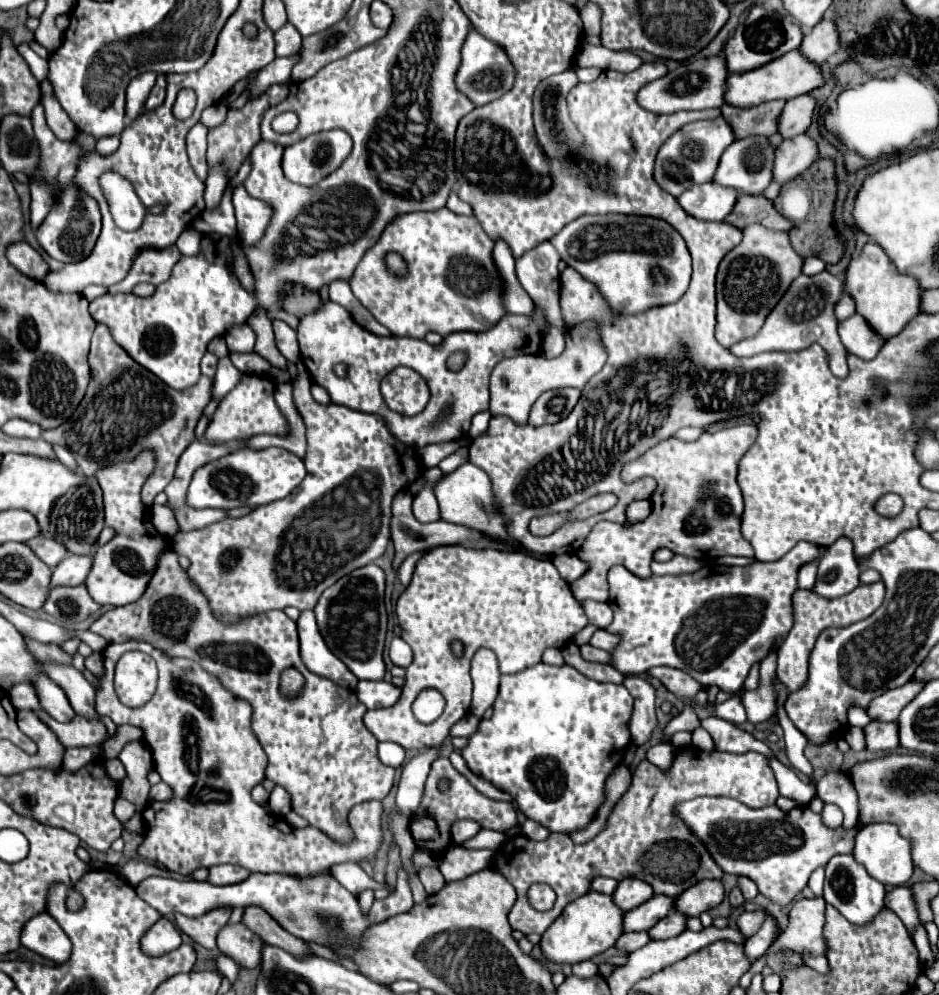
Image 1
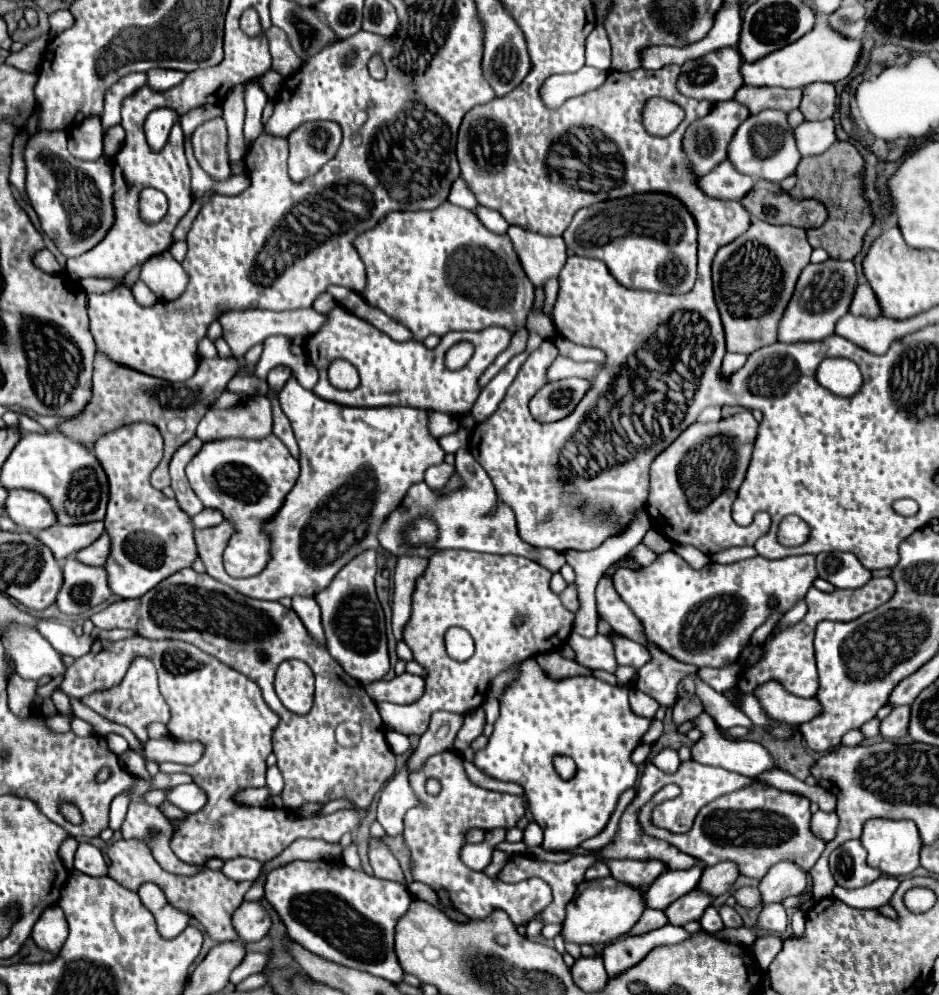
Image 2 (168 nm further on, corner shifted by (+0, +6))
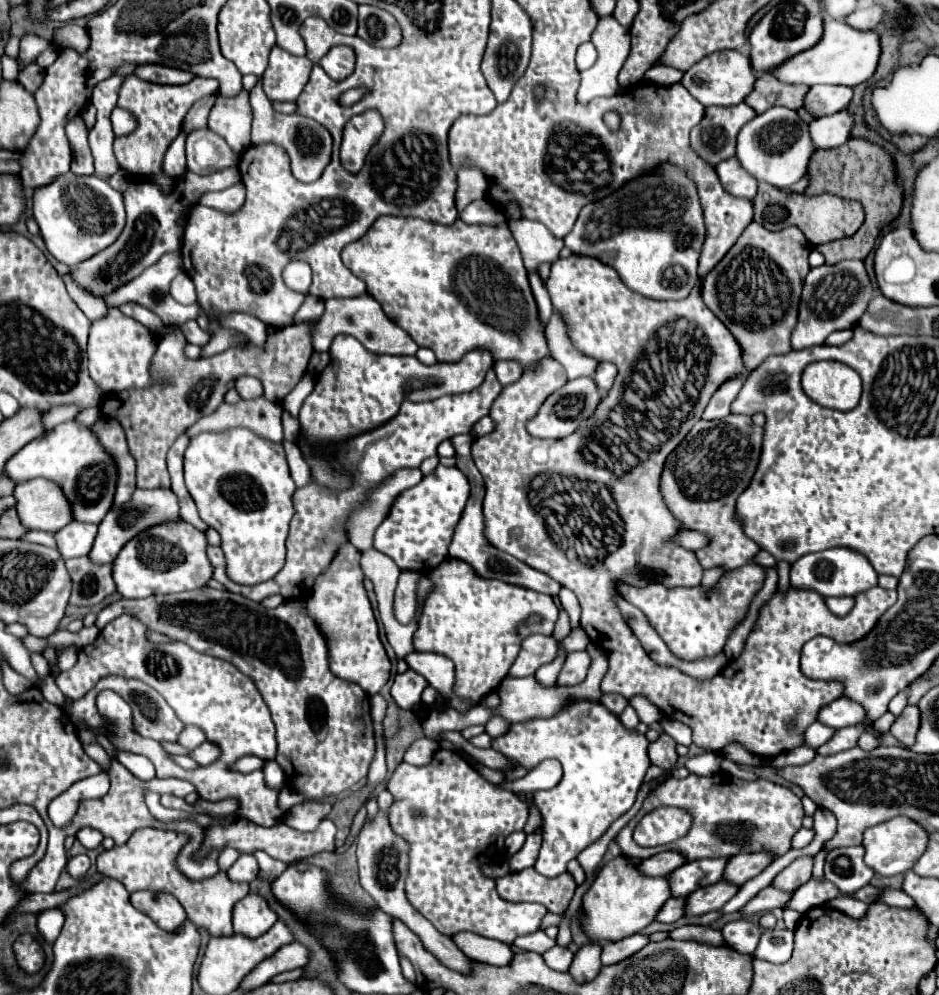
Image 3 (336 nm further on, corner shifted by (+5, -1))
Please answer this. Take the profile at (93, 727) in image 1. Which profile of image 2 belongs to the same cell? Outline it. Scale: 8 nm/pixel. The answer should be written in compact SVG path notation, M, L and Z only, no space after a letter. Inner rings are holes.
M136 656L132 660L132 664L130 664L130 668L128 668L128 672L126 672L126 676L122 680L122 684L114 686L112 690L98 692L94 696L82 698L82 704L86 704L88 708L92 708L94 712L102 714L110 722L128 726L142 744L148 740L146 724L150 724L150 722L162 722L162 724L166 724L170 720L168 704L162 700L162 694L158 690L158 672L156 672L154 664L150 662L150 658L146 658L146 656Z

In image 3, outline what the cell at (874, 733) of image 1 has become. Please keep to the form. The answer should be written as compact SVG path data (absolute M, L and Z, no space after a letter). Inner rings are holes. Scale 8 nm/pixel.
M907 705L905 711L895 719L893 727L891 727L891 735L895 735L905 747L913 747L915 745L915 735L919 731L921 725L921 711L917 705Z

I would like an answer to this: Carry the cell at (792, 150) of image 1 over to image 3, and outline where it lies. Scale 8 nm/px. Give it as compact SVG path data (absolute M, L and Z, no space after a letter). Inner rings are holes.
M841 109L833 115L825 115L811 123L813 143L817 143L817 149L839 147L851 137L851 129L853 129L853 113L849 109Z

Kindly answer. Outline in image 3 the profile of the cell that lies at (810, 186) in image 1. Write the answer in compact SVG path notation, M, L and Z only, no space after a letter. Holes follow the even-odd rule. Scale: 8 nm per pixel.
M849 139L841 147L817 151L817 155L813 157L813 163L809 165L809 175L811 175L811 183L805 191L807 195L833 193L845 199L857 199L865 207L865 221L855 235L825 243L825 245L817 245L815 249L825 255L825 263L829 265L835 265L843 259L865 259L869 251L875 247L875 241L881 229L889 225L901 213L903 187L897 181L893 157L877 143L869 143L865 139ZM861 247L863 247L863 253L861 253Z

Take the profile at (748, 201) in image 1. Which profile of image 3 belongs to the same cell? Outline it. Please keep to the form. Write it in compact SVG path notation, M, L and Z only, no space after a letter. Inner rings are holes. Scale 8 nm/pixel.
M759 183L759 191L753 199L753 207L755 207L755 221L761 223L765 229L781 231L789 225L795 225L803 231L803 235L809 239L811 245L821 245L821 243L829 243L833 239L851 237L865 219L865 213L863 213L863 207L859 201L843 199L843 197L837 197L831 193L823 193L823 195L815 195L815 197L799 195L793 191L783 191L769 183Z

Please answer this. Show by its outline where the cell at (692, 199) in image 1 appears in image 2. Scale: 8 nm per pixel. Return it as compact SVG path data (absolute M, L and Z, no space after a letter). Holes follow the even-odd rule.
M728 160L718 164L712 172L698 178L698 188L716 200L740 200L750 192L754 186L754 180L750 176L744 176L732 168Z

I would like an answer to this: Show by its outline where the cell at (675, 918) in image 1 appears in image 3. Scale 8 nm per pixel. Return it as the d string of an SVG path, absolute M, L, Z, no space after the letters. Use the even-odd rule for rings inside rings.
M725 881L693 891L693 895L687 897L687 917L721 909L737 891L739 891L739 885L725 883Z

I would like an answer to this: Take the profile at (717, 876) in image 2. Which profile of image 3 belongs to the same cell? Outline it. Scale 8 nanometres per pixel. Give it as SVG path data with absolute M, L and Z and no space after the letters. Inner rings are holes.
M757 851L757 853L741 853L735 855L723 873L723 879L729 883L737 883L743 885L745 881L753 879L755 875L759 875L771 861L773 861L773 853L769 851Z

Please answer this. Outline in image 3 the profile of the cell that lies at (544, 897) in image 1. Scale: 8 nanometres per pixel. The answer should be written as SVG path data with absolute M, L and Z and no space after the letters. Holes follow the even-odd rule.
M437 749L429 765L417 767L403 761L389 779L387 789L393 795L393 805L389 811L391 827L411 845L409 877L405 885L407 899L425 919L429 919L435 925L439 933L453 937L461 931L471 931L481 937L513 945L517 937L541 929L541 919L547 913L543 905L505 903L497 895L495 879L485 877L481 873L483 861L501 861L505 857L505 839L515 831L523 831L525 827L529 807L523 801L519 801L513 791L489 783L473 769L473 765L463 755L449 749Z

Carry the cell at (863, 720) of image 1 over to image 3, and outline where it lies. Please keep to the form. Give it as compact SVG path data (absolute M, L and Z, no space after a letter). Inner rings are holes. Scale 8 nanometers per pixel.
M899 692L888 705L888 710L891 711L895 716L901 715L904 708L908 705L908 694L907 692Z

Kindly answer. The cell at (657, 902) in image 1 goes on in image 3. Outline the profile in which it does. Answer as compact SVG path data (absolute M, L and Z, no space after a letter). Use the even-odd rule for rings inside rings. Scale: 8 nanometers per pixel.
M707 857L707 859L687 861L677 871L671 873L673 897L677 897L677 895L687 897L701 887L707 887L707 885L721 881L727 861L729 859L725 859L725 857L717 857L717 859Z

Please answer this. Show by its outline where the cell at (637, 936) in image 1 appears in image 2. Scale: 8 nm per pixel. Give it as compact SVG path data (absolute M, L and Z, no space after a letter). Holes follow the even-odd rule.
M646 910L640 920L634 924L634 928L628 932L628 936L642 936L646 932L652 932L656 928L662 928L666 924L666 914L658 910Z

